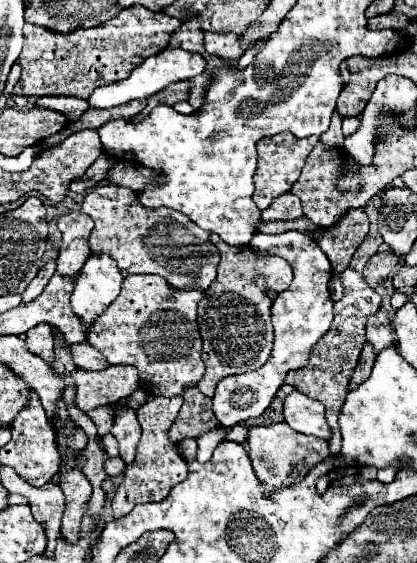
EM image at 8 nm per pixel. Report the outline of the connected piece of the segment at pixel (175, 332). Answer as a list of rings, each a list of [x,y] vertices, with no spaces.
[[[136,275],[136,277],[126,277],[120,295],[116,301],[108,305],[108,309],[98,317],[90,331],[88,331],[88,343],[94,345],[98,351],[106,355],[106,359],[112,365],[134,365],[140,373],[140,387],[148,395],[162,395],[162,397],[176,397],[182,395],[186,387],[196,385],[202,375],[204,375],[204,365],[202,365],[202,339],[196,323],[196,305],[202,299],[202,291],[190,289],[176,293],[162,281],[162,277],[156,275]]]

